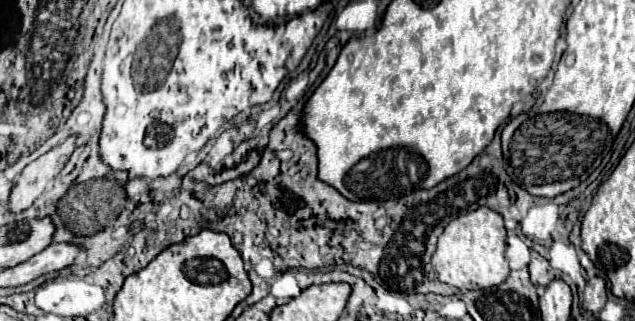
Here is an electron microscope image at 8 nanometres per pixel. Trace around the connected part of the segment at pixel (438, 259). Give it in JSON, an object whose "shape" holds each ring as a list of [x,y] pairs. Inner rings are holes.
{"shape":[[[480,207],[446,225],[442,237],[438,237],[438,249],[432,255],[432,265],[438,273],[438,279],[446,285],[458,287],[462,291],[488,289],[506,281],[510,273],[510,267],[504,259],[504,249],[506,229],[502,217],[488,207]]]}

